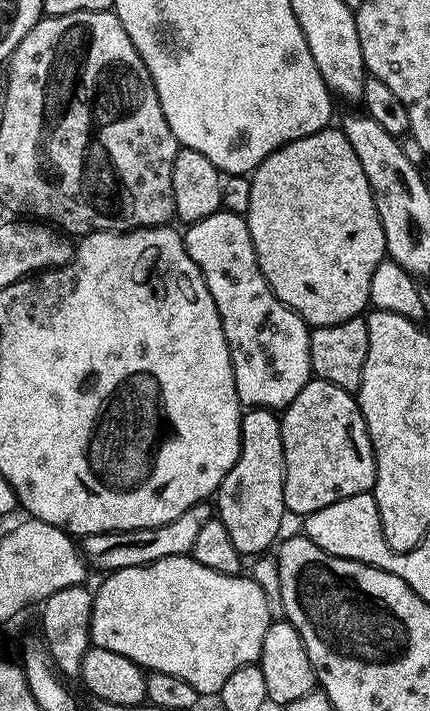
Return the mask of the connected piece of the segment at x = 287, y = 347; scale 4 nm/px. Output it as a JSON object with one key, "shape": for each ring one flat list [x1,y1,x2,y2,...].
{"shape":[[221,210,187,225,183,238,190,258,198,266,210,290,210,298,214,298,214,306,218,306,222,330,228,339,234,382,241,405,245,409,287,408,290,402,294,402,294,398,298,398,298,390,302,390,302,386,306,386,313,379,308,337,310,328,294,309,285,306,270,290,254,254,254,242,250,238,247,219,241,213,239,216,236,212]]}

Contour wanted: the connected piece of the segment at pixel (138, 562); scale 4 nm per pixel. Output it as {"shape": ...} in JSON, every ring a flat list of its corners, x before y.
{"shape":[[211,503,195,504,186,510,174,522,166,522,157,528,139,528,138,530,126,530,125,532,99,532,96,536,86,536,82,540,82,551,85,560,93,569,101,568,101,573,117,572,119,568,130,566,142,566,153,564,162,558,171,556,186,556,191,553,194,541,202,526,213,519,214,508]]}

